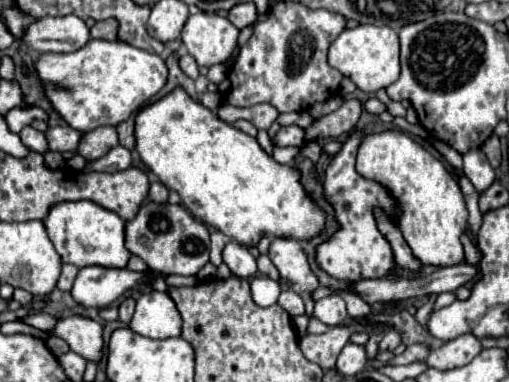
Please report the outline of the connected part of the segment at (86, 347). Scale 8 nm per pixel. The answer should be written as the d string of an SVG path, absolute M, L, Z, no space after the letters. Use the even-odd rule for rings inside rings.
M68 316L58 320L54 332L50 336L58 336L70 344L70 350L80 354L86 360L100 360L102 354L102 324L86 318L86 316Z

